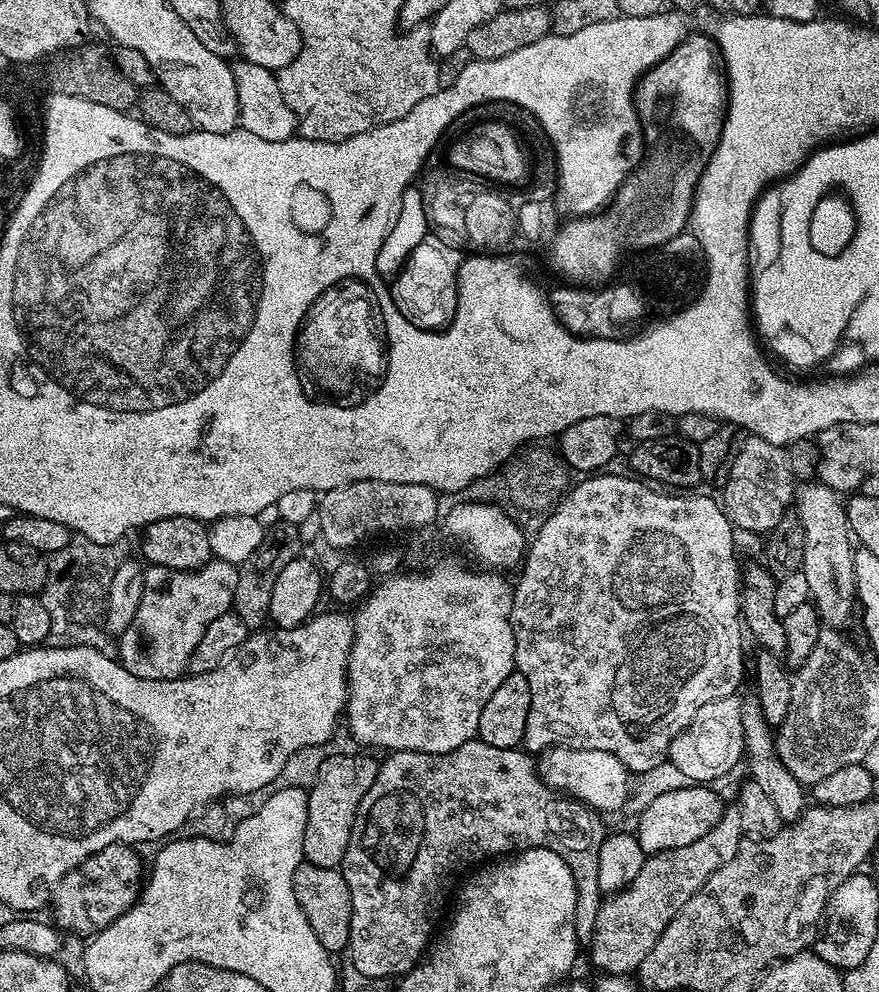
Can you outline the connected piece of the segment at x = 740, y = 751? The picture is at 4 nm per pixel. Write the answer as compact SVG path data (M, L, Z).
M739 695L718 698L718 702L706 702L690 718L687 726L672 739L668 760L678 766L695 783L707 785L720 780L727 772L736 768L739 760L745 759L742 732L742 716L745 705L740 704Z

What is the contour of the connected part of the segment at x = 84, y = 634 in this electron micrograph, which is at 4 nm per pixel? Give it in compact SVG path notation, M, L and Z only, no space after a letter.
M72 538L64 549L51 554L48 560L48 581L42 591L46 614L50 614L51 639L59 647L91 646L107 649L110 636L100 623L108 607L110 578L123 560L129 559L127 539L113 544L95 544L83 538Z

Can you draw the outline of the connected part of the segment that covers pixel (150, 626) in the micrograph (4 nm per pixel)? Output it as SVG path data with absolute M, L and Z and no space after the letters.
M215 558L193 572L157 564L145 567L138 614L118 640L118 659L124 669L143 680L175 680L185 675L192 662L192 651L202 642L210 622L235 605L239 577L237 565Z

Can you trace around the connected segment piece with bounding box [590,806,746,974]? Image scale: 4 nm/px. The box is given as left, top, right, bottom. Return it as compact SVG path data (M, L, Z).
M728 806L721 814L718 826L714 826L710 834L702 834L698 842L651 853L645 859L642 870L638 870L638 878L620 891L611 893L600 905L598 922L590 941L593 962L604 968L600 970L612 974L635 973L646 954L654 950L658 938L662 938L662 930L670 926L674 914L678 914L678 910L694 898L714 870L726 866L726 862L738 854L745 836L744 829L740 827L739 807Z

